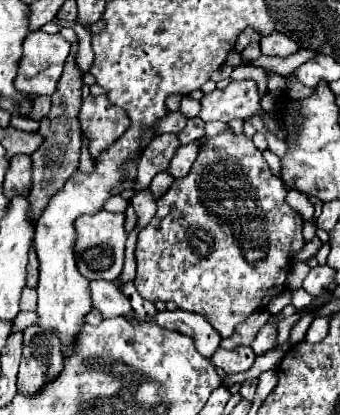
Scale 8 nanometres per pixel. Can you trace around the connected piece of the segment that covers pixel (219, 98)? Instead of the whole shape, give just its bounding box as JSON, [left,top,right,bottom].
[200,80,260,122]

